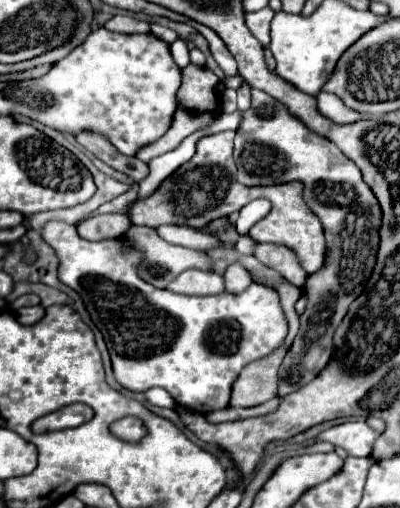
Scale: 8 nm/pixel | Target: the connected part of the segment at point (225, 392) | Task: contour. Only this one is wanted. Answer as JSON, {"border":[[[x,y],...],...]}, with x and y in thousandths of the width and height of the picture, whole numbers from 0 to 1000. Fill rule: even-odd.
{"border":[[[120,435],[100,459],[145,506],[145,549],[175,569],[195,573],[235,640],[255,652],[280,703],[290,750],[325,770],[370,770],[380,762],[405,762],[445,797],[490,813],[525,813],[570,801],[575,770],[600,730],[625,711],[680,695],[715,663],[720,648],[710,612],[700,604],[695,577],[680,565],[625,561],[600,581],[450,581],[355,553],[345,545],[355,498],[345,490],[320,490],[315,482],[305,482],[305,470],[215,474],[190,459],[185,443],[155,435]]]}

